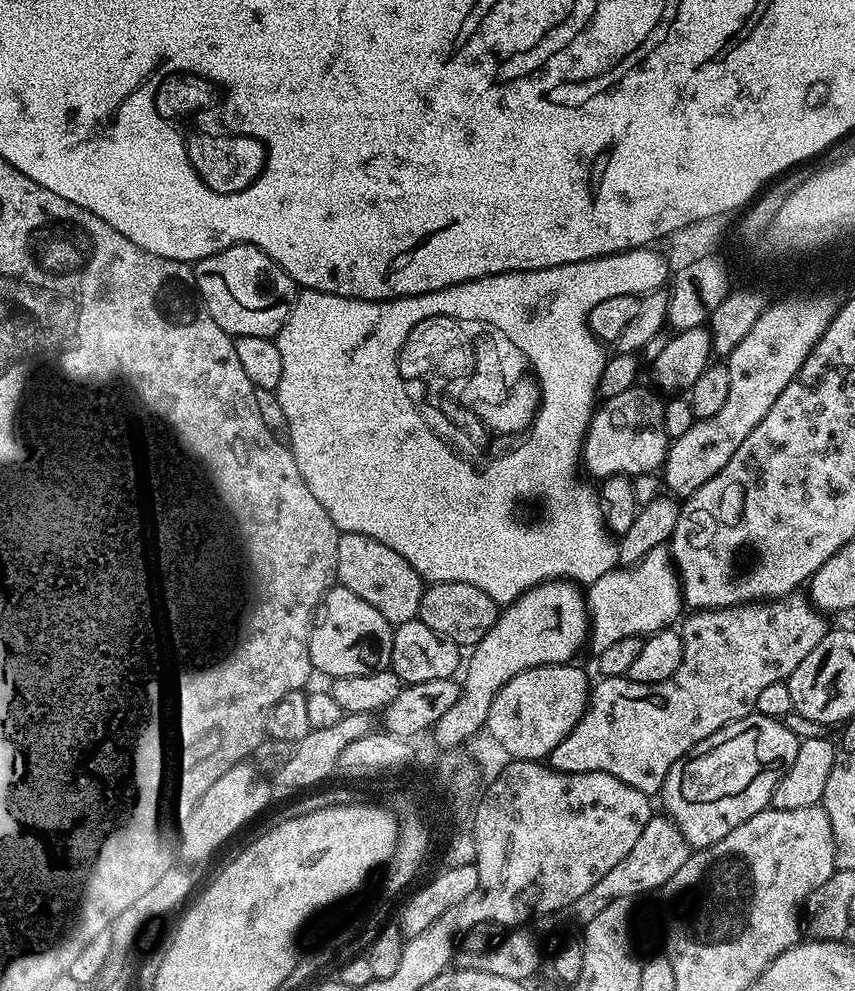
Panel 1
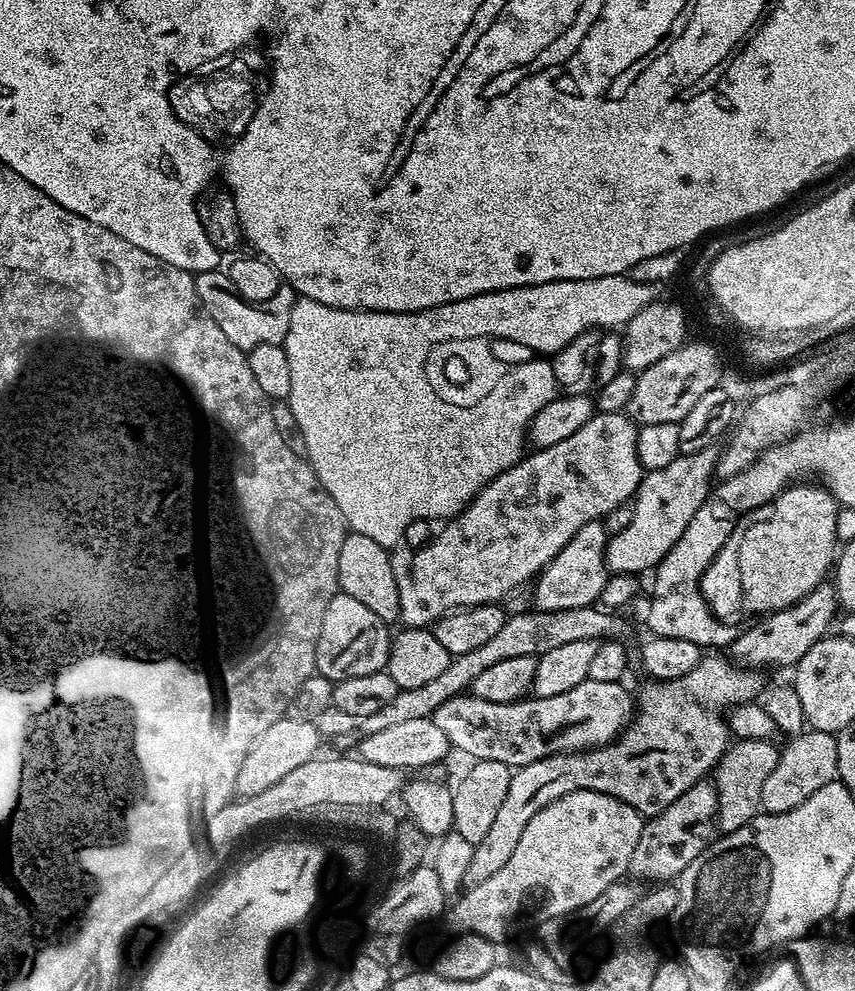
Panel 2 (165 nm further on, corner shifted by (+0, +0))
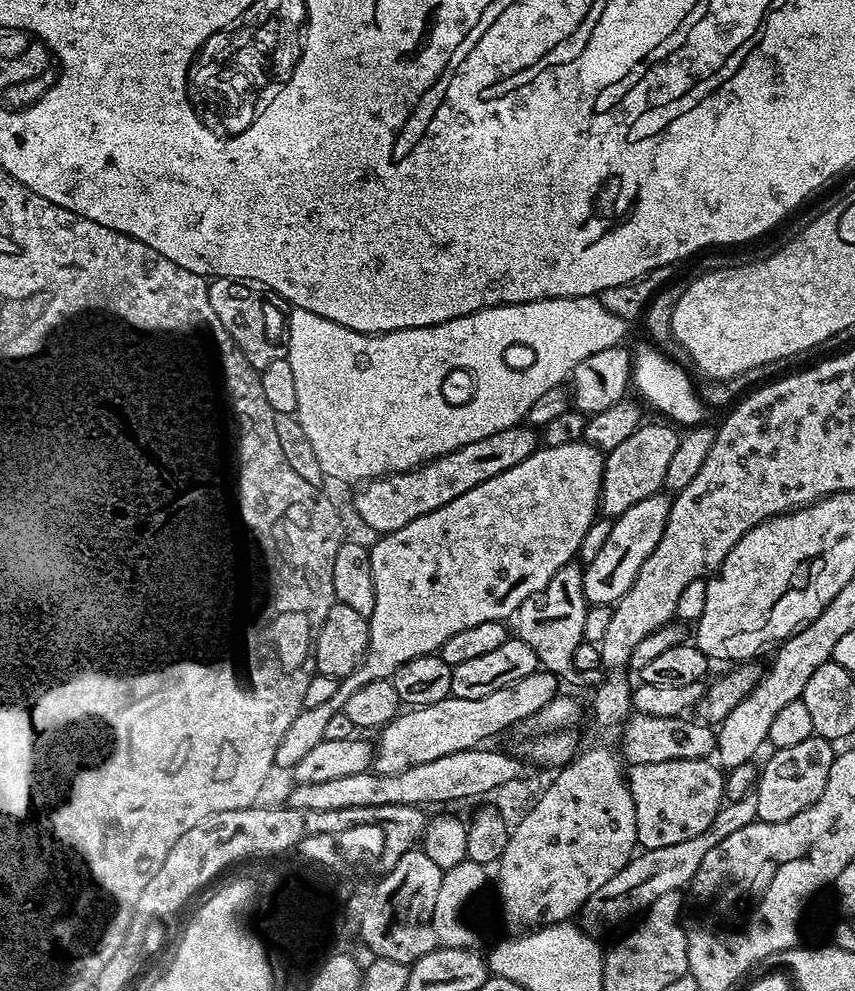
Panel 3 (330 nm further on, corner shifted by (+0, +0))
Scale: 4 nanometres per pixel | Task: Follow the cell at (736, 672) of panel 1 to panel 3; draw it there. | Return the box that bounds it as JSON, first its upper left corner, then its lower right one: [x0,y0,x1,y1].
[626,758,726,849]

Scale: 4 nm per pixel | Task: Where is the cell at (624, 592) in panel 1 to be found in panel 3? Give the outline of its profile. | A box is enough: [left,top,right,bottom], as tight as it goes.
[374,670,558,775]

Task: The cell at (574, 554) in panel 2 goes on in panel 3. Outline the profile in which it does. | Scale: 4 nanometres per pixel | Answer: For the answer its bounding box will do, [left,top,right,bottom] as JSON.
[514,562,605,690]

